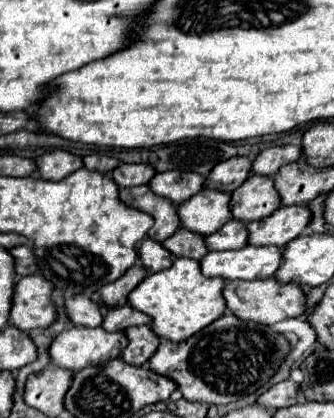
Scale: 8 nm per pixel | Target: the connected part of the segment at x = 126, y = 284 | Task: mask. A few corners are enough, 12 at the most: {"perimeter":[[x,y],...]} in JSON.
{"perimeter":[[135,264],[117,282],[101,286],[105,306],[125,306],[147,276]]}

